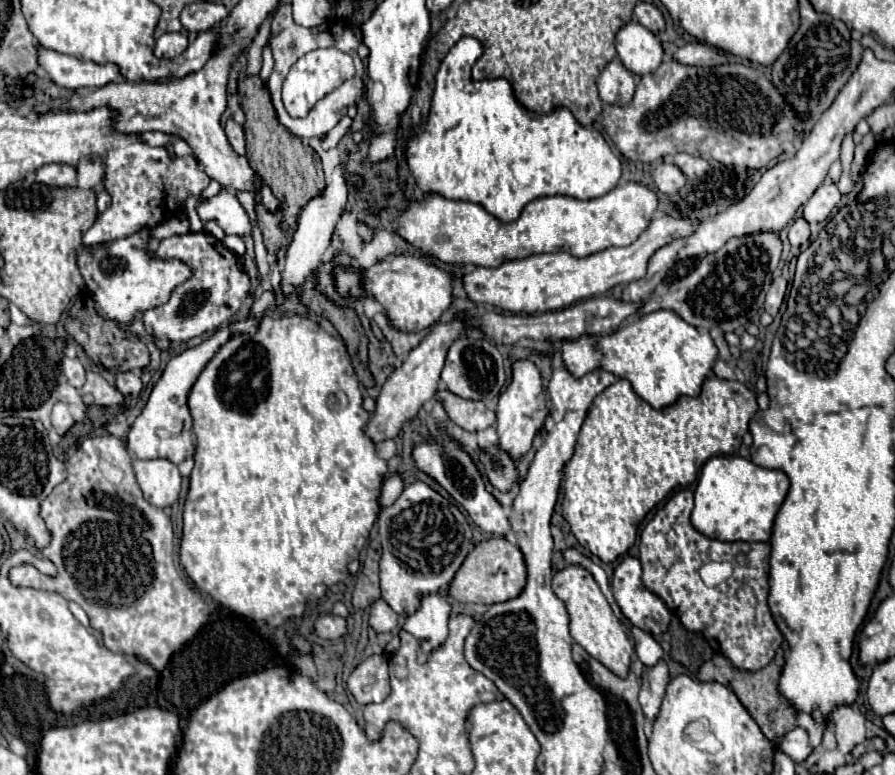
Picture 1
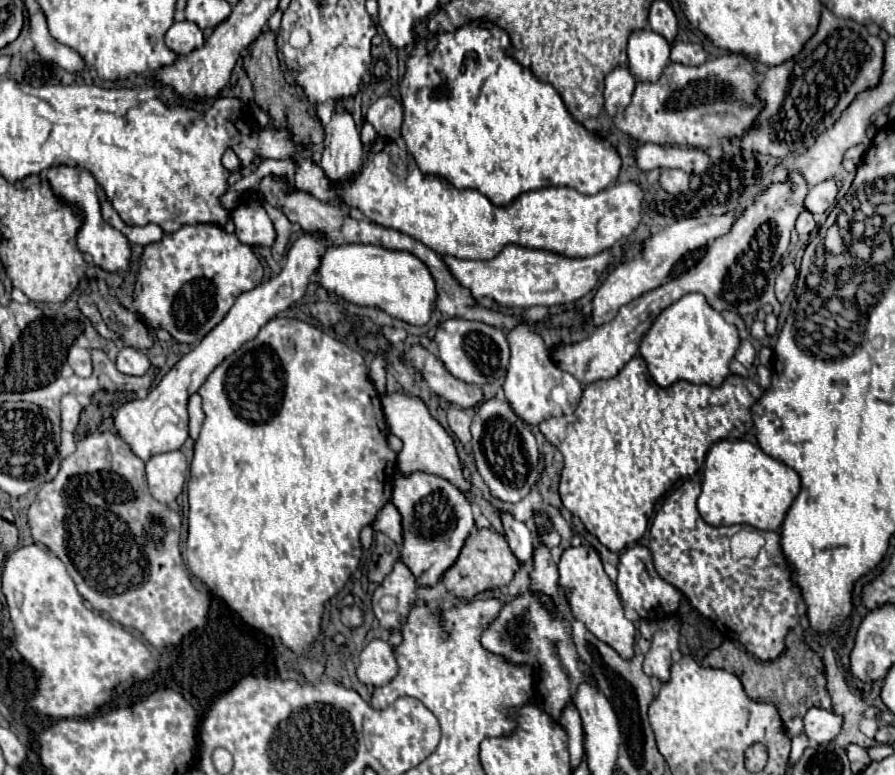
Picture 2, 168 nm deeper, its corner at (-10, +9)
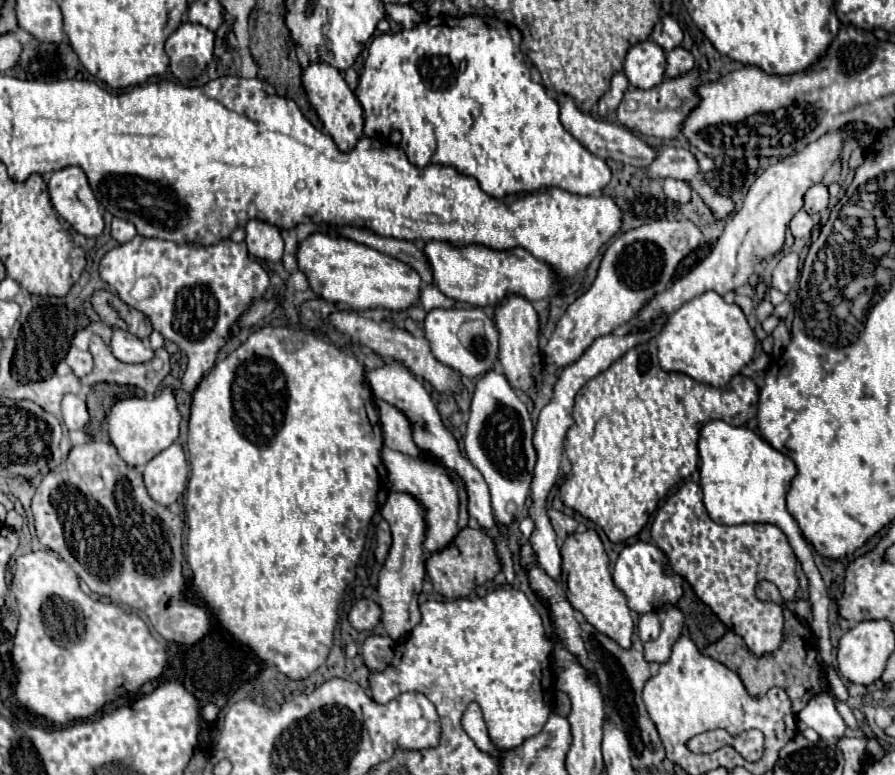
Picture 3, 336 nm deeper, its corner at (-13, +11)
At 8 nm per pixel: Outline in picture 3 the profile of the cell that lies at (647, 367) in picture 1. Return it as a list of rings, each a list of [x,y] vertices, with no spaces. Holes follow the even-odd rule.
[[[706,291],[680,309],[676,309],[662,331],[656,335],[658,359],[664,371],[678,371],[690,375],[694,381],[724,387],[740,373],[754,357],[756,337],[748,325],[742,309],[736,303],[726,303],[718,293]]]

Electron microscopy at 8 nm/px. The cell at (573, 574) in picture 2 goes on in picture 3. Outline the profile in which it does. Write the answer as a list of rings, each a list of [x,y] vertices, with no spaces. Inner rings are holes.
[[[586,529],[584,533],[570,533],[562,545],[562,569],[568,571],[566,575],[566,599],[572,603],[574,609],[582,611],[586,621],[594,625],[600,633],[608,635],[614,639],[620,647],[628,649],[632,631],[634,631],[634,621],[630,617],[630,609],[626,605],[626,597],[620,589],[616,589],[610,569],[608,569],[608,555],[594,529]]]

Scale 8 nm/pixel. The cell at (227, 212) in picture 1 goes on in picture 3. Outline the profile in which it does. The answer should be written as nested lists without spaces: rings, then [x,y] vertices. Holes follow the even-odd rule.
[[[254,219],[248,221],[246,245],[248,245],[248,253],[256,259],[266,259],[266,261],[282,259],[284,241],[280,237],[280,231],[268,223],[260,223]]]

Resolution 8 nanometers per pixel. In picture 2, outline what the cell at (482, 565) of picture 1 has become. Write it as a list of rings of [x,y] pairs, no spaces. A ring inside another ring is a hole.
[[[477,529],[475,533],[469,535],[459,559],[455,565],[443,575],[443,585],[447,587],[449,593],[463,597],[463,599],[473,599],[477,593],[483,593],[487,589],[497,589],[501,585],[509,585],[513,575],[521,571],[519,559],[513,555],[505,535],[493,531],[493,529]]]

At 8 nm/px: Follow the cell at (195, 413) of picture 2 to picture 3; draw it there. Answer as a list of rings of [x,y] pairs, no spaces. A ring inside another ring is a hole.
[[[136,235],[132,241],[106,251],[106,255],[100,259],[98,273],[102,281],[106,281],[110,287],[118,291],[120,299],[126,305],[148,315],[152,321],[152,327],[158,333],[162,333],[164,339],[174,341],[182,351],[186,351],[188,369],[184,375],[182,389],[190,393],[198,387],[198,381],[202,379],[202,375],[214,367],[218,353],[236,333],[242,313],[270,287],[268,273],[260,267],[260,263],[250,259],[246,251],[246,243],[236,243],[232,239],[224,239],[218,245],[196,249],[190,245],[176,245],[174,241],[148,239],[148,237]]]

